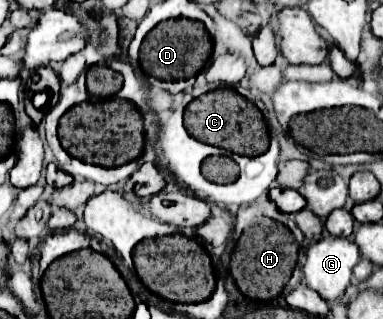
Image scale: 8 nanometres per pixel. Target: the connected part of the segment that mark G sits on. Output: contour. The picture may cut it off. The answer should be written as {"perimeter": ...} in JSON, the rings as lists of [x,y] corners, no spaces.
{"perimeter":[[[324,237],[306,249],[306,263],[302,267],[304,281],[314,289],[322,299],[334,301],[344,295],[352,281],[352,269],[360,261],[358,245],[348,237]]]}

